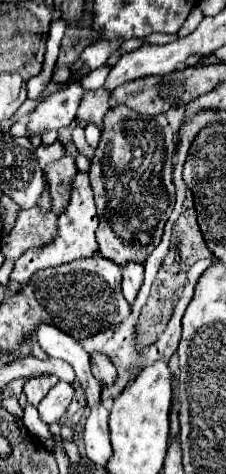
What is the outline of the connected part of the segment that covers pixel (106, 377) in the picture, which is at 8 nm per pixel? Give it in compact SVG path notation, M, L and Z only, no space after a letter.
M100 352L90 354L90 370L92 370L94 378L102 384L112 384L116 380L114 364L108 360L108 356L104 356Z

